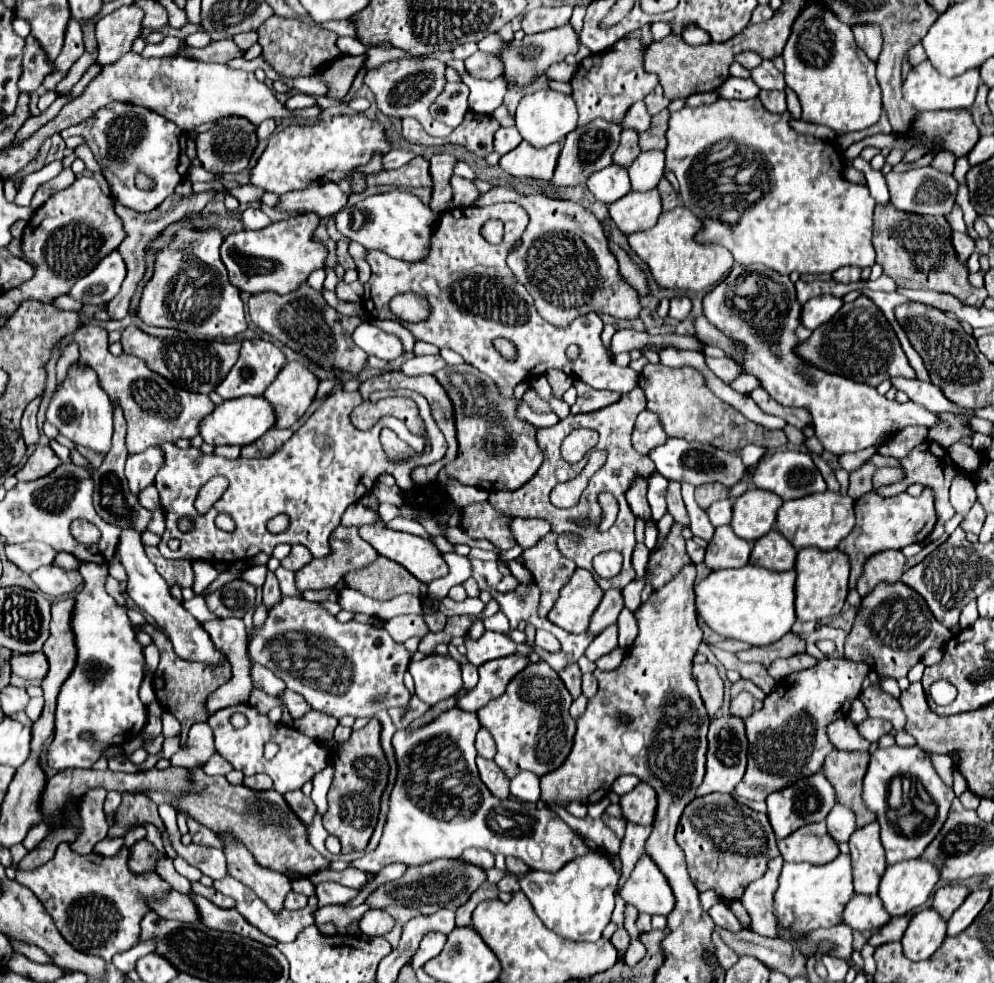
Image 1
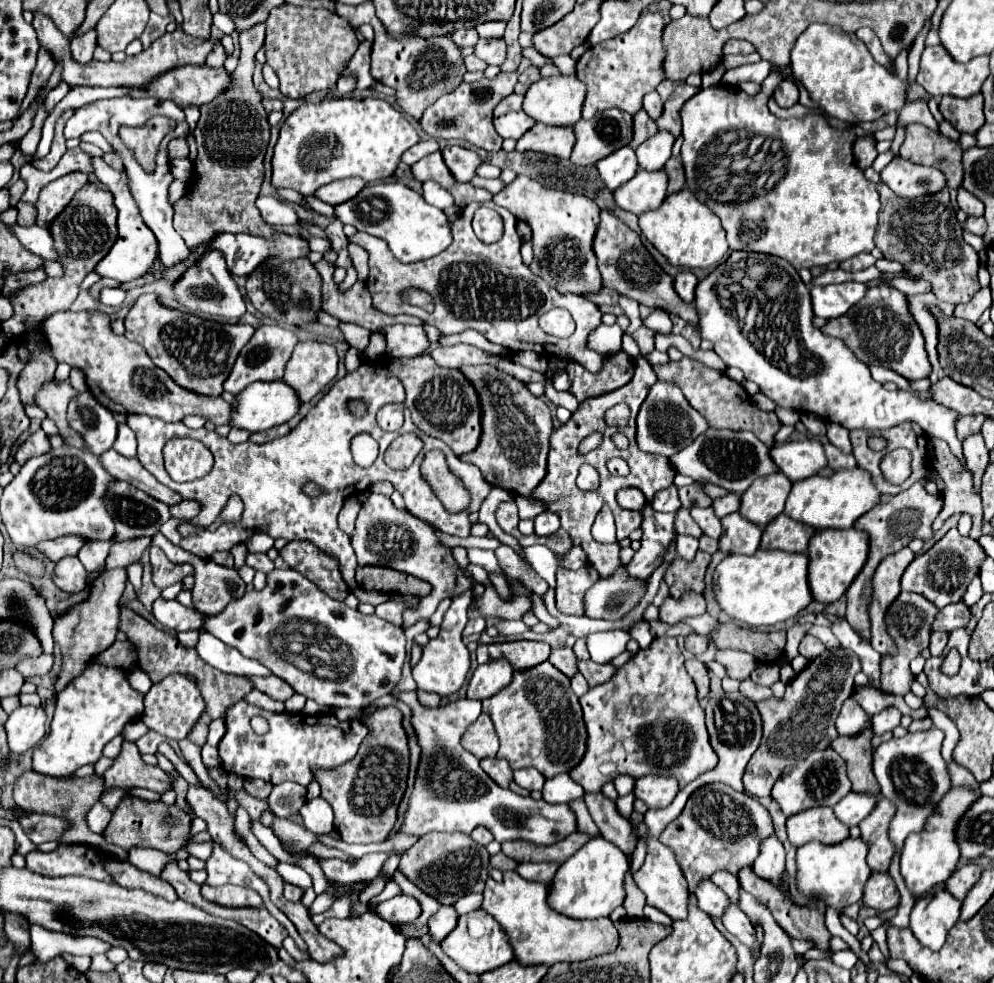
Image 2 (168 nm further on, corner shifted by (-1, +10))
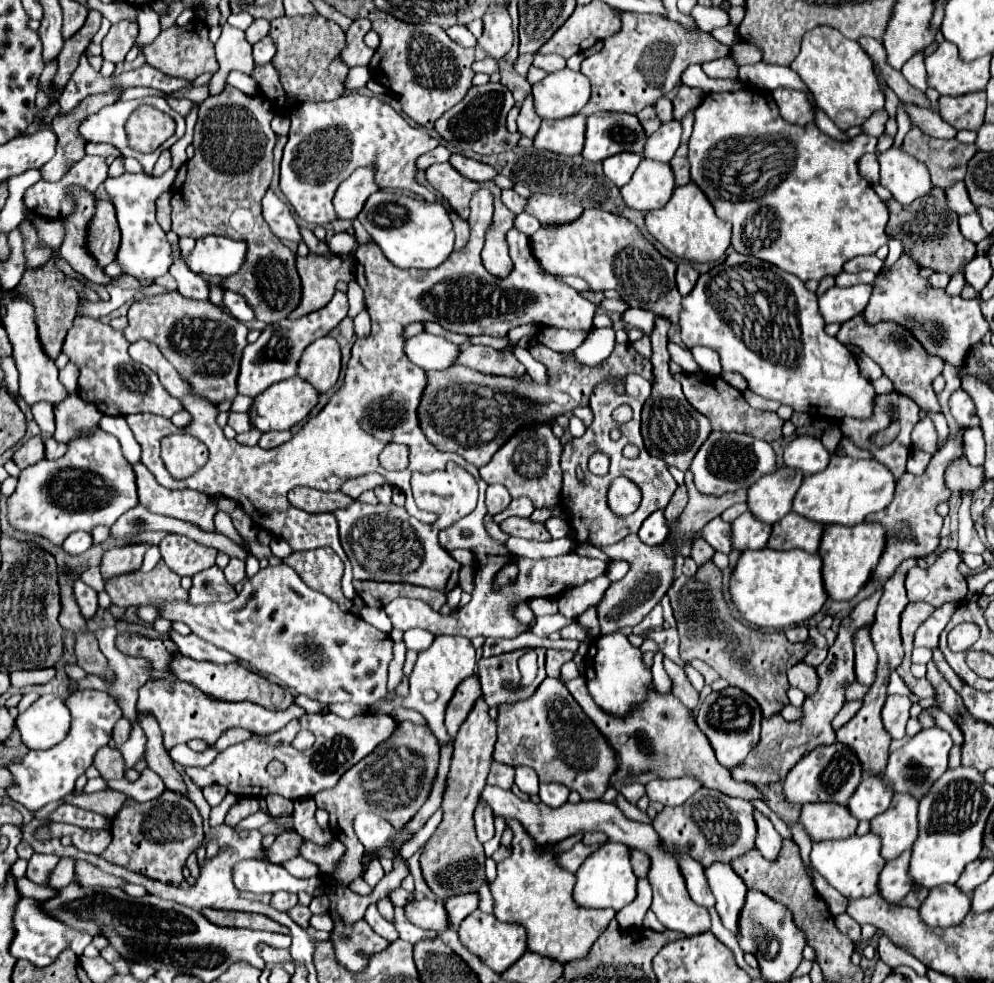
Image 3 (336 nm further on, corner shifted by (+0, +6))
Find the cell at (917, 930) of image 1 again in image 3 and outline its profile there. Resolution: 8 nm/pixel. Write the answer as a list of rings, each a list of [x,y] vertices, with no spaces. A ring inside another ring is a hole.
[[[942,884],[938,888],[932,888],[928,898],[924,900],[922,908],[920,908],[920,916],[928,926],[940,926],[940,928],[950,928],[950,926],[958,926],[964,916],[970,910],[970,894],[962,892],[956,884]]]

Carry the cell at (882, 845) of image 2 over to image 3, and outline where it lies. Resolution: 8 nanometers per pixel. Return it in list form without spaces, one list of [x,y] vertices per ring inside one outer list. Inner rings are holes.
[[[896,794],[894,804],[890,804],[890,810],[886,810],[882,816],[876,816],[872,822],[872,832],[880,834],[882,838],[882,856],[886,860],[894,860],[904,850],[910,850],[916,836],[918,836],[918,800],[910,794]]]

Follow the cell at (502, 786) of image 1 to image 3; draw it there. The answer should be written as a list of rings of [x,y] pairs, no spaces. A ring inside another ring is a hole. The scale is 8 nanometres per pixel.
[[[492,762],[486,782],[490,786],[500,786],[504,790],[510,790],[512,784],[514,784],[514,768],[506,766],[506,764],[500,764],[500,762]]]

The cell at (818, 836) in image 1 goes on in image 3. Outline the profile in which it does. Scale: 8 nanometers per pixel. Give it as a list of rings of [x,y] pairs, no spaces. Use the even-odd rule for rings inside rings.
[[[834,802],[804,804],[800,822],[814,842],[852,836],[858,826],[858,820],[850,814],[848,806]]]

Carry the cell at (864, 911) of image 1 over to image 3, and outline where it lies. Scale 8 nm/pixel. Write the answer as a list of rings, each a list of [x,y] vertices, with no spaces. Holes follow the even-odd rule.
[[[910,850],[902,852],[896,860],[890,860],[880,874],[880,896],[890,904],[898,904],[912,888],[912,878],[908,874]]]

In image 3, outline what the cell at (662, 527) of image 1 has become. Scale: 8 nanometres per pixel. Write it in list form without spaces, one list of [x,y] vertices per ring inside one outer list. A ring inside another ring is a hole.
[[[600,576],[596,580],[586,582],[580,588],[572,588],[566,590],[560,598],[558,598],[558,608],[560,614],[566,616],[568,620],[576,620],[578,614],[586,612],[592,606],[598,606],[598,600],[602,600],[602,594],[608,590],[610,580],[608,576]]]

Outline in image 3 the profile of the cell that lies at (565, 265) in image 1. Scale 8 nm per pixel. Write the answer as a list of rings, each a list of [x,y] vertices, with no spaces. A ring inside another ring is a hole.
[[[534,194],[528,200],[526,212],[536,216],[542,224],[544,222],[566,222],[566,220],[574,220],[582,214],[582,206],[572,204],[560,196],[550,196],[550,194]]]

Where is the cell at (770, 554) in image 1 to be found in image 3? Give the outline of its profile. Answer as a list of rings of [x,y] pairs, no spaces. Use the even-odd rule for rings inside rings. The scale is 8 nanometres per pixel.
[[[790,512],[780,522],[774,524],[768,540],[768,548],[772,550],[802,548],[814,554],[818,552],[822,534],[824,534],[824,526],[820,522],[812,522],[804,516],[798,516],[796,512]]]

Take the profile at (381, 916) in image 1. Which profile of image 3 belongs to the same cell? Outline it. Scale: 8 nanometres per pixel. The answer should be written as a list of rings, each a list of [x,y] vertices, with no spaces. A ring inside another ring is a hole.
[[[416,900],[406,906],[406,916],[412,924],[424,928],[424,930],[434,930],[434,932],[444,932],[450,928],[448,912],[444,908],[444,902],[434,902],[434,900]]]

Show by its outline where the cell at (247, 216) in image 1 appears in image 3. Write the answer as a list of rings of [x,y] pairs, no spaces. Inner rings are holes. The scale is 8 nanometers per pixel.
[[[268,190],[262,200],[262,214],[274,236],[278,236],[280,240],[294,240],[294,242],[302,240],[290,208],[272,190]]]

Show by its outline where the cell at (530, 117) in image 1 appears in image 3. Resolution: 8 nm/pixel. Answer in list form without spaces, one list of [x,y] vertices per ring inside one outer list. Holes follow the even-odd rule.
[[[570,68],[548,74],[532,86],[534,106],[540,118],[566,118],[578,114],[590,98],[590,80]]]

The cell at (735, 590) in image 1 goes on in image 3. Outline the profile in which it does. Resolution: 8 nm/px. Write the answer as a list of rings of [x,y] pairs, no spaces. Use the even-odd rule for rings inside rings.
[[[760,548],[760,550],[744,550],[732,580],[730,580],[730,594],[732,600],[736,604],[736,608],[740,610],[740,614],[760,626],[760,628],[788,628],[792,624],[804,622],[808,618],[812,618],[814,614],[818,614],[824,606],[824,602],[828,600],[828,594],[824,590],[824,582],[822,582],[822,558],[820,554],[808,554],[802,552],[800,548],[794,550],[770,550],[770,548]]]

